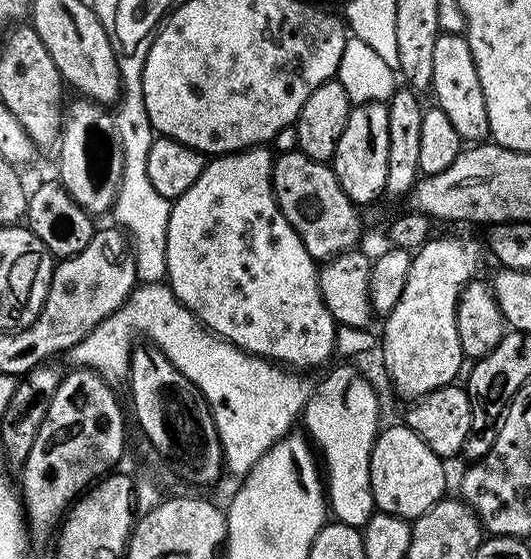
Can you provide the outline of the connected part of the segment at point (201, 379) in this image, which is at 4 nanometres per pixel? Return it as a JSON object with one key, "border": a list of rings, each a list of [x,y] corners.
{"border":[[[161,281],[159,283],[145,283],[143,285],[137,286],[133,290],[132,294],[128,296],[128,300],[120,306],[118,310],[114,312],[113,315],[108,315],[101,323],[98,324],[82,342],[72,348],[70,352],[70,358],[73,359],[75,366],[77,368],[92,368],[93,371],[96,371],[97,374],[102,376],[107,381],[115,381],[114,379],[123,380],[128,374],[128,362],[132,356],[132,348],[134,346],[134,340],[136,334],[140,334],[140,337],[147,337],[150,340],[151,346],[159,347],[160,352],[164,354],[165,357],[171,361],[176,369],[178,369],[184,376],[189,379],[197,389],[204,395],[204,400],[208,402],[209,407],[212,409],[212,416],[214,417],[214,425],[218,429],[220,434],[220,445],[224,449],[224,461],[225,464],[230,468],[232,466],[232,471],[237,477],[243,477],[247,475],[248,470],[250,470],[253,465],[267,453],[271,447],[275,445],[279,439],[284,438],[285,435],[289,434],[293,430],[292,422],[299,420],[301,418],[304,405],[308,401],[310,394],[310,383],[307,383],[303,379],[303,374],[293,373],[291,370],[285,369],[283,366],[277,365],[267,359],[262,359],[258,355],[250,355],[248,352],[243,351],[240,347],[235,347],[233,343],[228,343],[224,339],[221,339],[218,335],[213,335],[203,323],[200,322],[200,318],[197,317],[194,313],[190,313],[190,309],[186,309],[179,301],[176,299],[175,293],[173,293],[172,288],[168,286],[167,282]]]}

